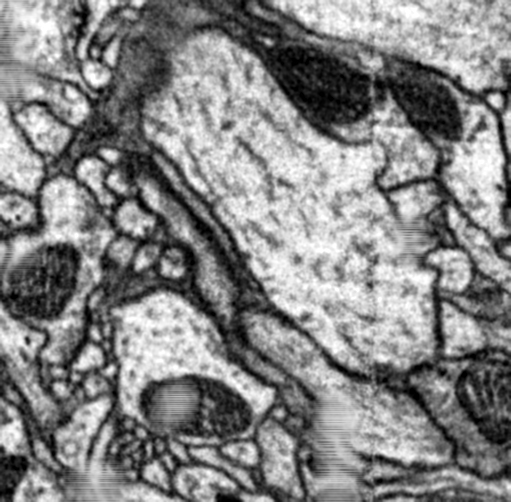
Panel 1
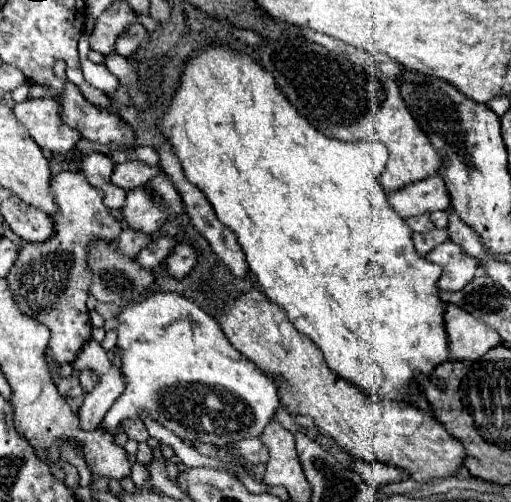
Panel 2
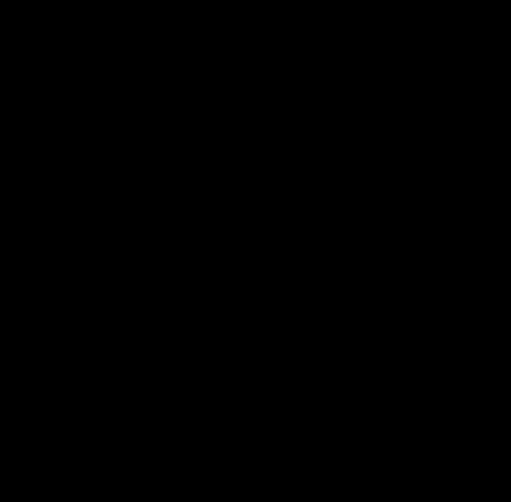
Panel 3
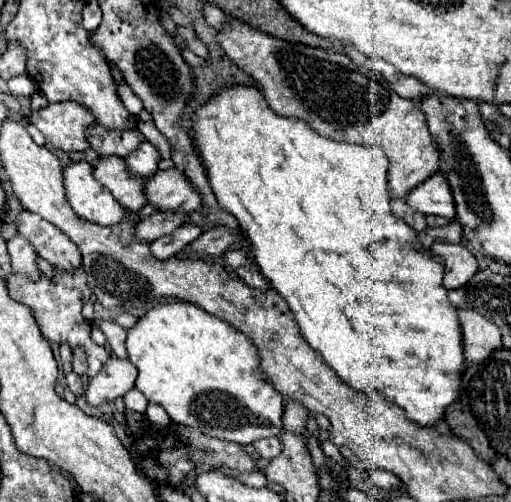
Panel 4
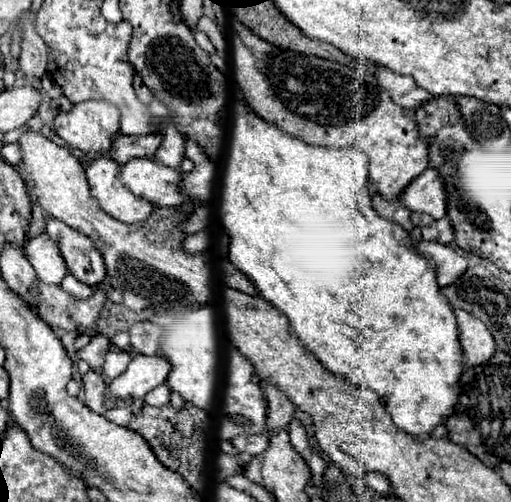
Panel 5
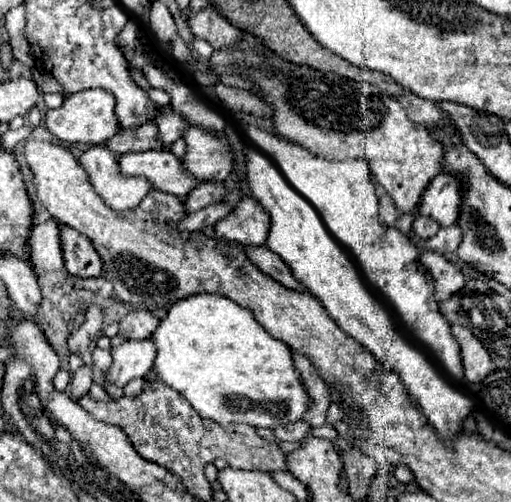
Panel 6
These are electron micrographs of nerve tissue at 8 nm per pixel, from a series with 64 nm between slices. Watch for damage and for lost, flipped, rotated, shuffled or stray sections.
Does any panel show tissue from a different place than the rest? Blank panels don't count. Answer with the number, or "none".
none

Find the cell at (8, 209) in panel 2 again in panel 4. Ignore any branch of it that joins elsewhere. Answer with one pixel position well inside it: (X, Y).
(52, 245)

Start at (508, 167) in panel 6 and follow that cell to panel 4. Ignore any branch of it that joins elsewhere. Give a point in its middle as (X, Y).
(502, 129)

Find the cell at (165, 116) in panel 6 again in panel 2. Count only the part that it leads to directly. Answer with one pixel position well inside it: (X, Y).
(130, 174)

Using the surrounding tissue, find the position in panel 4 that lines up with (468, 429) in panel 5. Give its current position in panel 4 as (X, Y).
(476, 429)

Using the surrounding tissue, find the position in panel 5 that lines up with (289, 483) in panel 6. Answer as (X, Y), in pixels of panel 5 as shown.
(257, 492)

